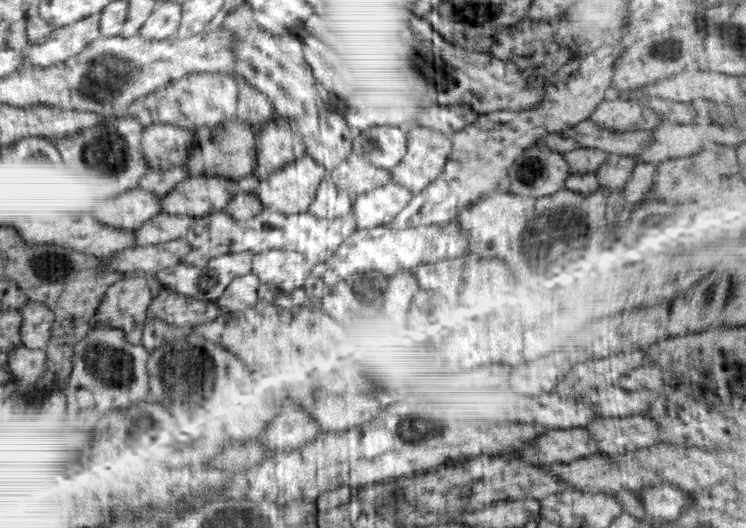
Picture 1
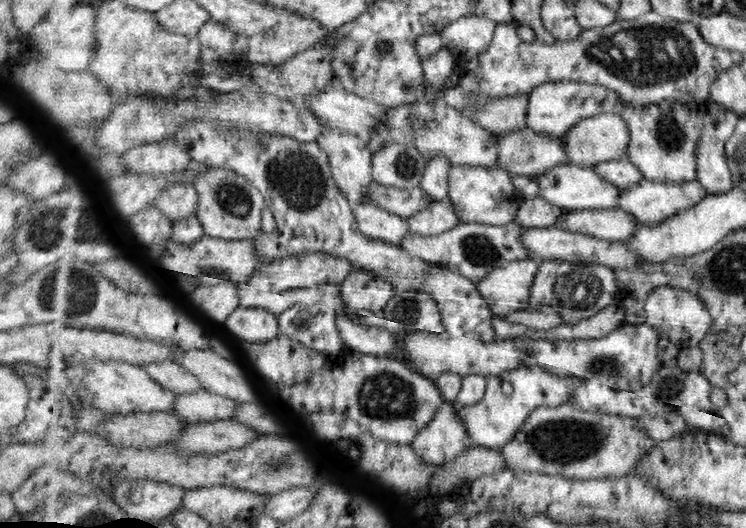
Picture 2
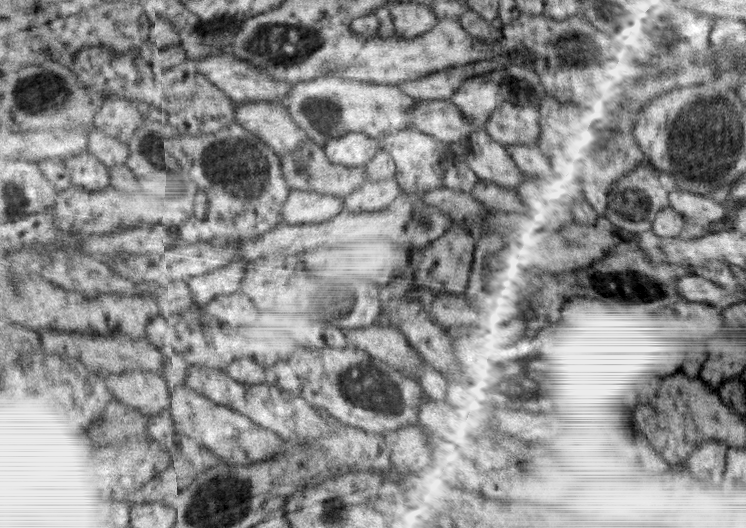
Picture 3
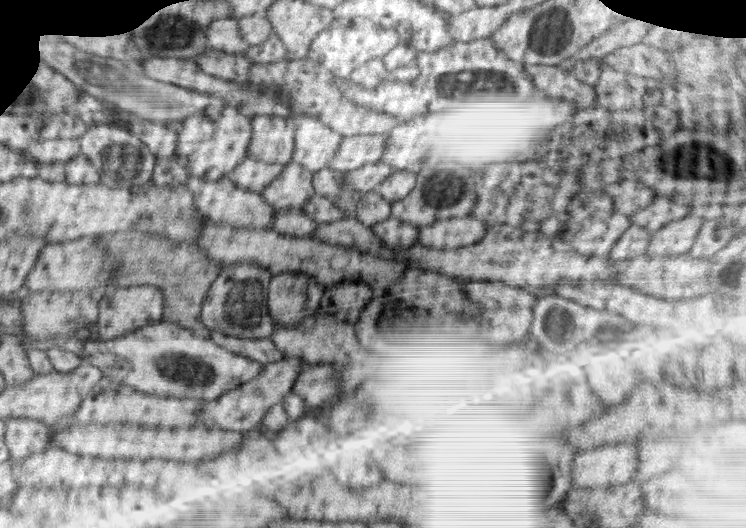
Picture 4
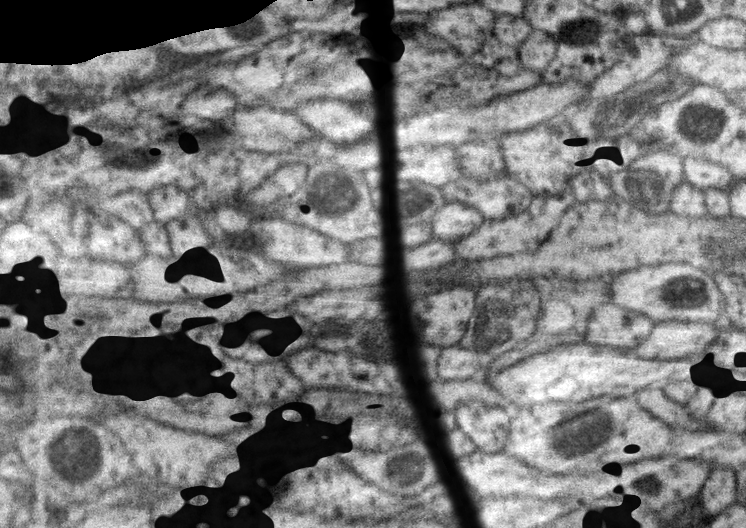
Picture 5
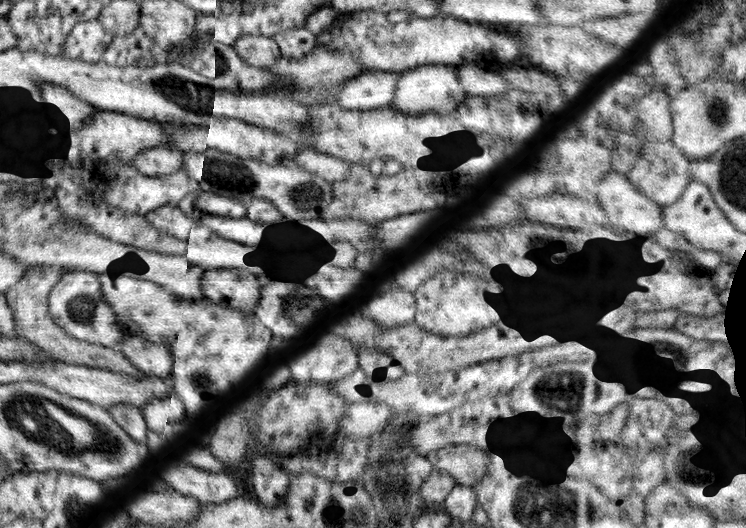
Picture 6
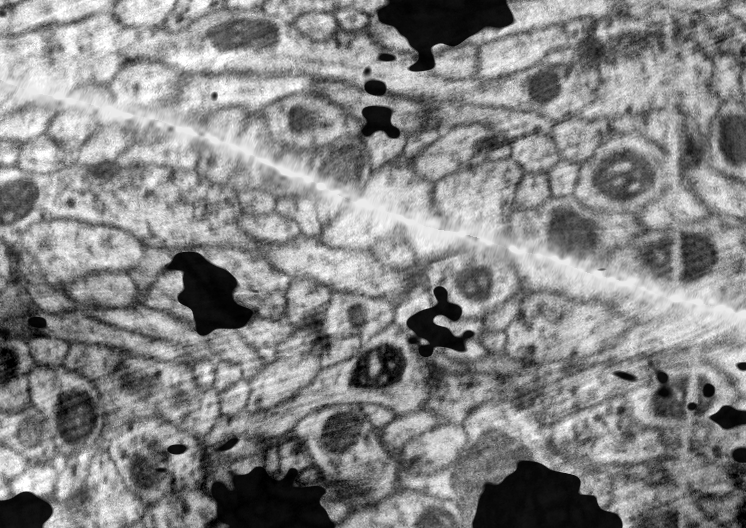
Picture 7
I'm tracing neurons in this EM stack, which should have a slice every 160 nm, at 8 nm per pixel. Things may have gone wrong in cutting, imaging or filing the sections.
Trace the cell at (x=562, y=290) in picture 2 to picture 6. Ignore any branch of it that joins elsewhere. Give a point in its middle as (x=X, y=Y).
(x=74, y=304)

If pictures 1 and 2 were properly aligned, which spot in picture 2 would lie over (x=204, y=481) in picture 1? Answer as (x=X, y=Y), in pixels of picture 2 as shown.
(x=554, y=485)

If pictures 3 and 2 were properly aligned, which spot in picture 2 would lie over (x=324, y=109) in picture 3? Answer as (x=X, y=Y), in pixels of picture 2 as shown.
(x=381, y=127)

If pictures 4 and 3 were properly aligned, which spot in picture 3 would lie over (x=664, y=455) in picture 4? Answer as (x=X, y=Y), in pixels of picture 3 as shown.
(x=114, y=386)

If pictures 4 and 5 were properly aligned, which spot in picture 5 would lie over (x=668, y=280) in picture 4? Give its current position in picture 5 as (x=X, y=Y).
(x=118, y=282)

